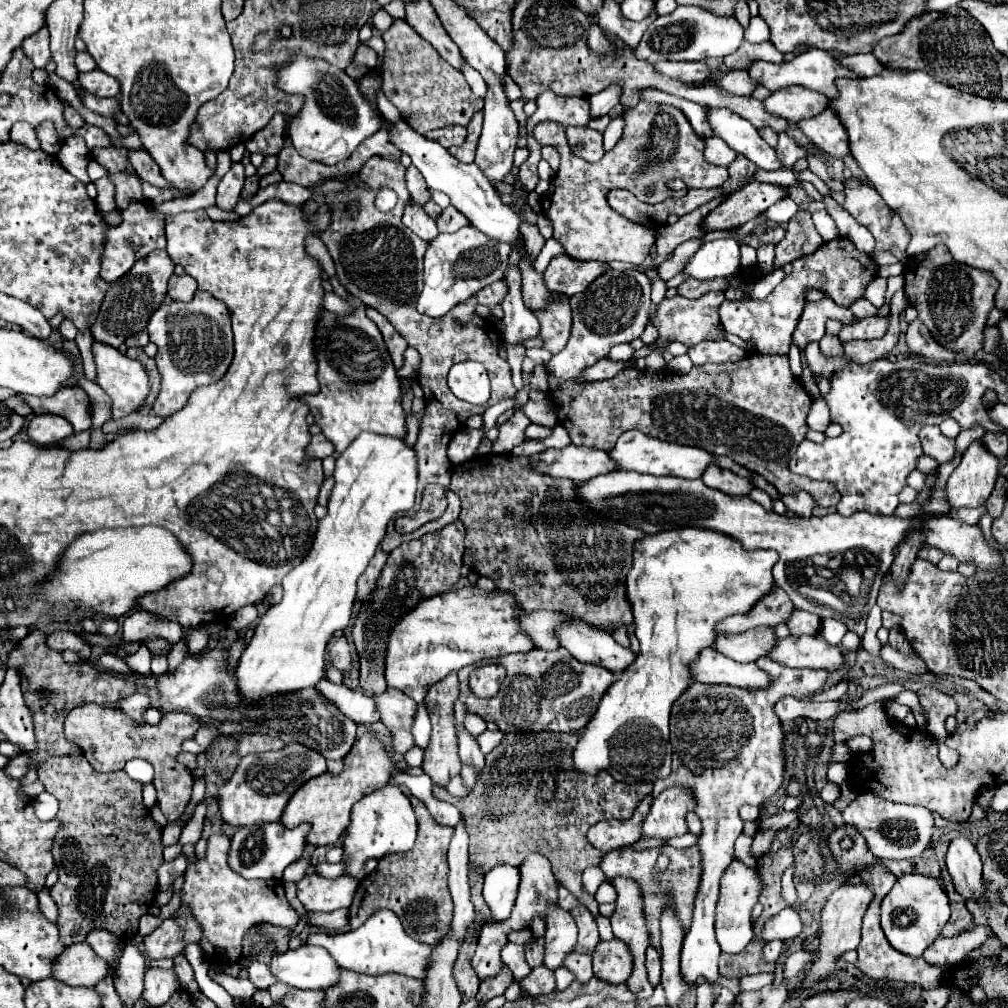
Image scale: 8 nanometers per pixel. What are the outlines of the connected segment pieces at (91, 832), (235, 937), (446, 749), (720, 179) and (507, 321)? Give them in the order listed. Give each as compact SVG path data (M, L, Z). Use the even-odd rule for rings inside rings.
M81 754L81 756L57 756L57 758L49 758L45 760L45 764L41 766L39 764L39 780L41 784L45 786L45 790L49 794L53 794L57 800L59 800L59 812L57 812L57 820L61 822L61 828L59 828L59 834L53 838L53 858L55 858L55 870L59 872L59 880L57 884L49 890L57 908L59 908L59 916L57 916L57 928L59 928L59 938L65 946L69 944L77 944L77 942L83 942L85 940L85 934L91 930L91 928L103 928L103 930L109 930L111 934L115 934L117 938L121 940L129 940L137 934L137 926L139 926L139 918L143 914L149 912L149 906L153 904L155 900L155 886L157 886L157 868L163 864L163 842L161 842L161 826L153 820L151 812L145 808L143 804L143 798L141 798L141 790L143 790L143 784L141 782L135 782L127 776L125 770L119 770L119 772L107 772L107 774L101 774L97 772L89 762L87 758Z
M215 834L215 836L209 838L205 858L197 860L195 864L191 864L185 870L185 882L183 882L183 888L181 888L181 906L187 908L191 912L191 916L201 924L203 936L197 942L199 948L207 956L213 954L213 960L217 960L217 962L229 962L229 964L233 964L241 956L243 936L251 928L255 928L259 924L271 924L271 926L293 930L295 924L297 924L297 920L299 920L299 914L287 902L285 890L283 890L283 886L281 886L279 880L247 880L247 878L239 876L235 870L231 870L231 866L227 862L227 858L229 858L229 846L231 846L231 840L225 834Z
M449 674L443 680L439 680L437 684L433 684L427 692L425 704L427 704L427 712L431 716L431 740L425 748L425 758L423 758L423 772L431 776L431 780L439 786L445 786L449 778L457 776L461 770L461 760L457 754L457 734L455 734L455 720L453 720L453 706L455 700L459 698L459 680L457 674Z
M639 102L635 108L625 110L625 130L621 140L611 152L591 164L575 156L569 148L565 126L559 122L539 122L533 130L541 146L555 146L561 156L557 176L551 180L549 192L543 200L543 212L553 224L553 238L578 260L601 262L629 262L643 264L649 256L653 242L651 228L643 228L609 208L607 192L623 188L633 192L641 202L663 202L669 196L681 198L691 188L719 188L727 182L729 172L723 166L713 166L703 160L703 138L699 138L687 118L673 106ZM681 178L685 190L669 190L669 182Z
M507 266L505 282L507 282L507 294L501 302L505 316L497 326L497 330L505 342L519 344L521 340L533 338L539 332L539 322L535 320L533 312L527 310L523 304L519 266Z

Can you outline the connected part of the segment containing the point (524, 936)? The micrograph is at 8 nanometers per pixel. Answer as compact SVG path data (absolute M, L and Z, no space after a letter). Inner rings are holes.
M525 928L525 930L515 930L515 932L509 932L507 934L507 940L509 942L515 942L515 944L527 944L529 940L533 940L533 934L531 934L531 930L529 928Z

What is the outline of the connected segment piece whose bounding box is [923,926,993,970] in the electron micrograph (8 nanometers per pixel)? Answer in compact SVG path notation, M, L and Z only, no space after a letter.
M973 926L969 930L963 930L961 934L953 936L953 938L937 938L923 954L923 958L929 964L941 966L945 970L951 970L953 966L961 964L965 960L965 956L975 950L977 946L981 946L987 936L991 936L991 926Z

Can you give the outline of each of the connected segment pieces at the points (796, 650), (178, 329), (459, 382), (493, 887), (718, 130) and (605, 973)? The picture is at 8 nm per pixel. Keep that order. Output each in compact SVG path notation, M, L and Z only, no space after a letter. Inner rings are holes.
M821 634L813 638L779 638L767 656L791 668L823 668L827 672L843 664L841 648L831 646Z
M195 292L195 298L191 302L171 302L171 304L161 304L155 314L151 316L147 324L147 332L153 344L157 344L157 370L161 374L161 392L153 404L153 412L157 416L169 416L177 410L181 410L191 392L199 386L213 384L217 378L223 378L227 368L231 366L233 360L233 332L231 332L231 314L227 306L221 300L215 300L207 292Z
M464 361L455 364L449 372L449 388L457 398L469 404L489 404L490 380L484 366L479 362Z
M495 866L485 874L483 896L493 912L495 920L507 920L517 898L519 868L515 866Z
M707 106L707 124L713 132L713 136L725 140L735 152L743 154L751 162L755 162L759 168L765 170L779 170L779 160L775 156L775 150L763 142L757 128L741 118L739 114L727 110L727 108L713 108Z
M619 940L599 942L593 950L593 972L599 980L609 984L623 984L631 974L631 954L627 944Z

